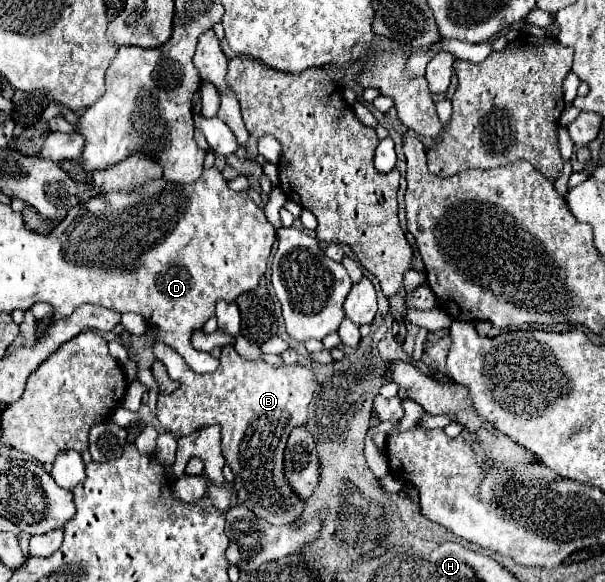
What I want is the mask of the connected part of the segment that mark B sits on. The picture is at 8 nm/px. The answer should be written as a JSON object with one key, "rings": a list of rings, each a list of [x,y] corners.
{"rings":[[[154,342],[152,352],[166,364],[168,374],[180,382],[178,390],[158,398],[160,424],[176,436],[186,436],[202,426],[218,424],[222,454],[224,458],[228,454],[238,500],[266,522],[278,526],[296,522],[306,504],[284,476],[284,448],[292,428],[306,424],[308,404],[317,386],[312,370],[300,364],[272,366],[262,360],[246,360],[234,346],[224,346],[220,366],[212,374],[196,374],[168,344]]]}

